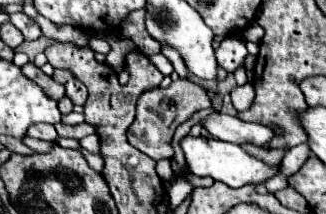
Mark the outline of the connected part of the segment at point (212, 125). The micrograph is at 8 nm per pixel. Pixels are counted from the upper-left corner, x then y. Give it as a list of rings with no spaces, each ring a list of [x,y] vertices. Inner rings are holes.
[[[213,113],[207,119],[203,119],[205,129],[219,141],[229,141],[235,145],[243,143],[253,143],[257,147],[267,147],[271,139],[275,137],[273,129],[259,125],[259,123],[247,123],[241,121],[239,117],[223,115],[223,113]]]

